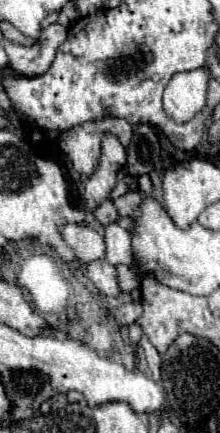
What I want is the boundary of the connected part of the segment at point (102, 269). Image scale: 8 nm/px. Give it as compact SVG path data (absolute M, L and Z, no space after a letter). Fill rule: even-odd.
M93 261L87 265L87 277L103 295L119 295L121 289L117 285L117 271L113 265L105 261Z

